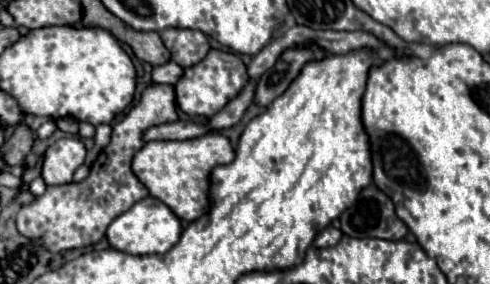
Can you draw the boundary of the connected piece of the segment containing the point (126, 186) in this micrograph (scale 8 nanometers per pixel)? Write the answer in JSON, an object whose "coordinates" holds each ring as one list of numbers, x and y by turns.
{"coordinates":[[150,85,142,91,138,105,134,105,124,119,114,123,112,127,112,139,108,147,102,149,98,159,92,163,90,175,74,185,58,185,48,187,44,195,36,197,32,205,22,207,16,225,18,231,26,237,40,237,42,243,48,249,54,249,56,253,78,249,86,245,98,243,108,225,128,211,134,203,148,197,146,187,136,179,136,175,130,169,130,161,134,153,144,145,142,133,150,125,160,125,166,121,176,121,176,101,174,101,174,87,172,85]]}

